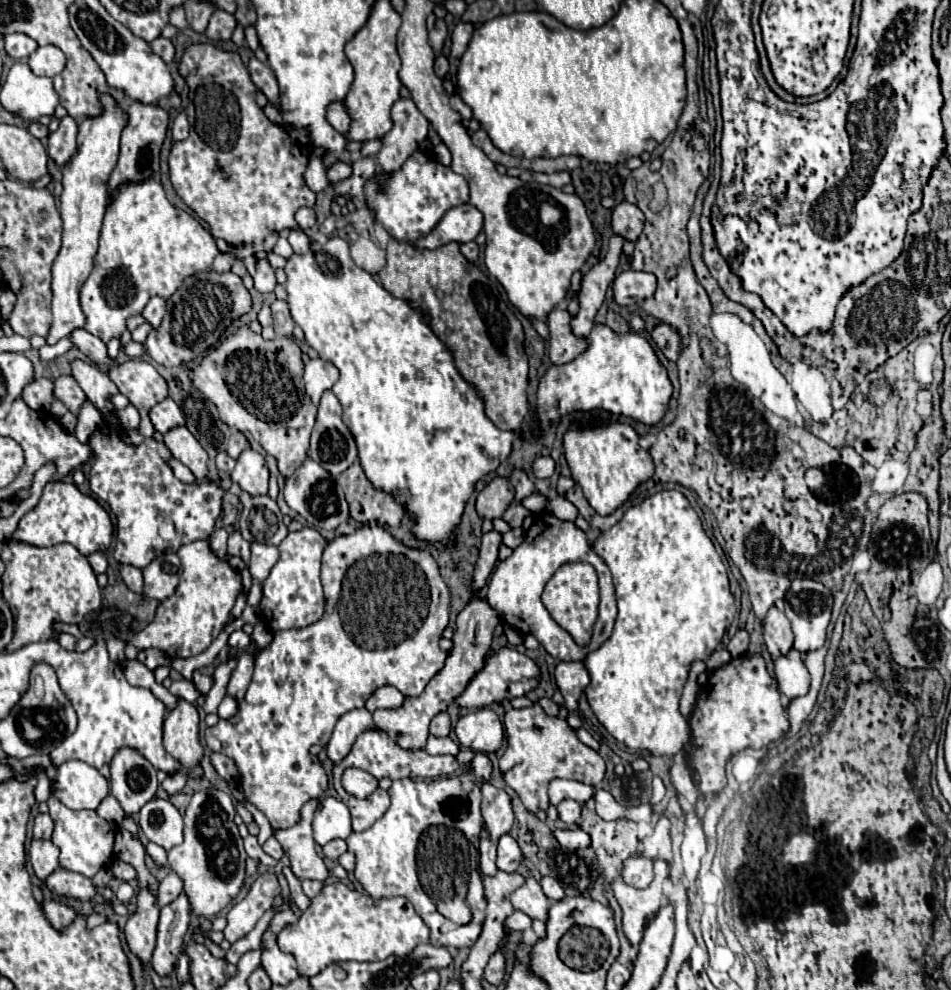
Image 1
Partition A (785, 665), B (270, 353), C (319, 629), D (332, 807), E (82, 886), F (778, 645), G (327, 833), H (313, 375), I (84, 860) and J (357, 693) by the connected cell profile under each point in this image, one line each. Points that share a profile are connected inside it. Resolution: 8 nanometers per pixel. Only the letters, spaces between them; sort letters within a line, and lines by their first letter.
A
B
C J
D G
E
F
H
I

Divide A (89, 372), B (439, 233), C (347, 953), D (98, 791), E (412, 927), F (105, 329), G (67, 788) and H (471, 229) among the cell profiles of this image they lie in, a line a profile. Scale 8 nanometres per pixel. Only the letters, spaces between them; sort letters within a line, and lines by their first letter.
A
B H
C E
D G
F

